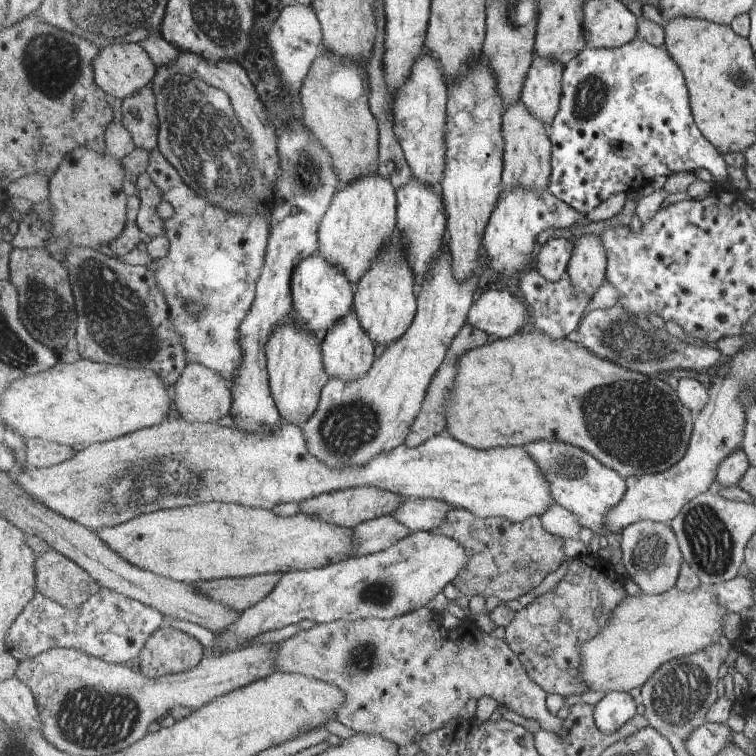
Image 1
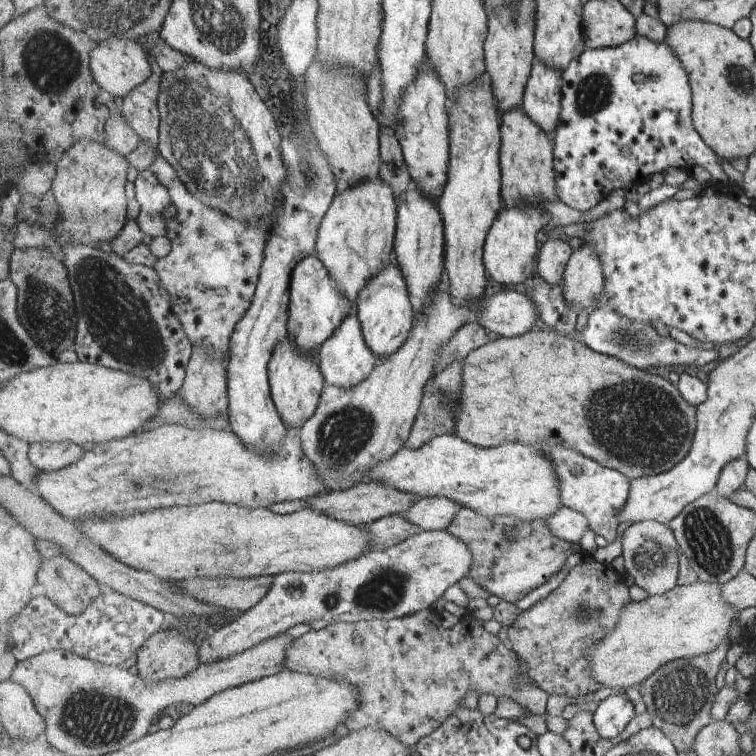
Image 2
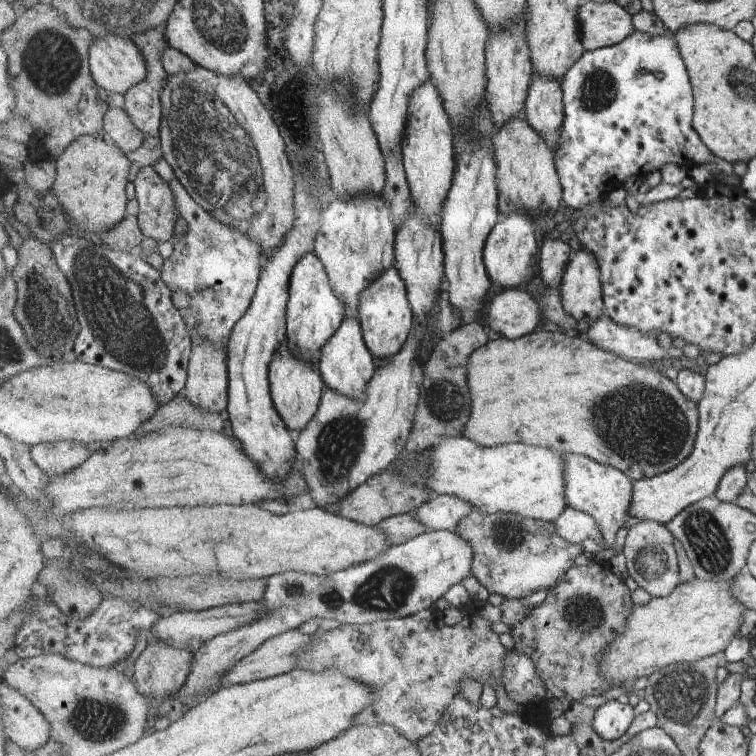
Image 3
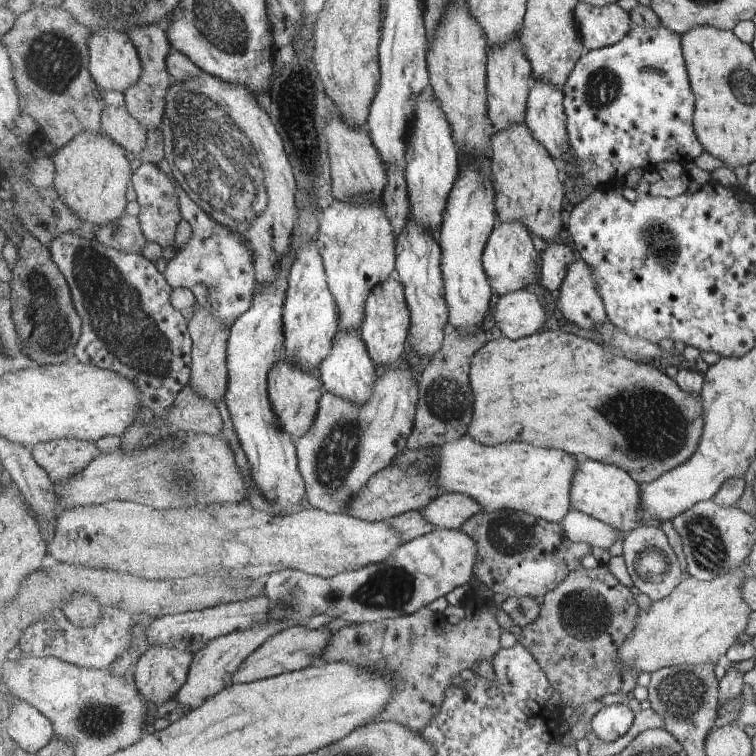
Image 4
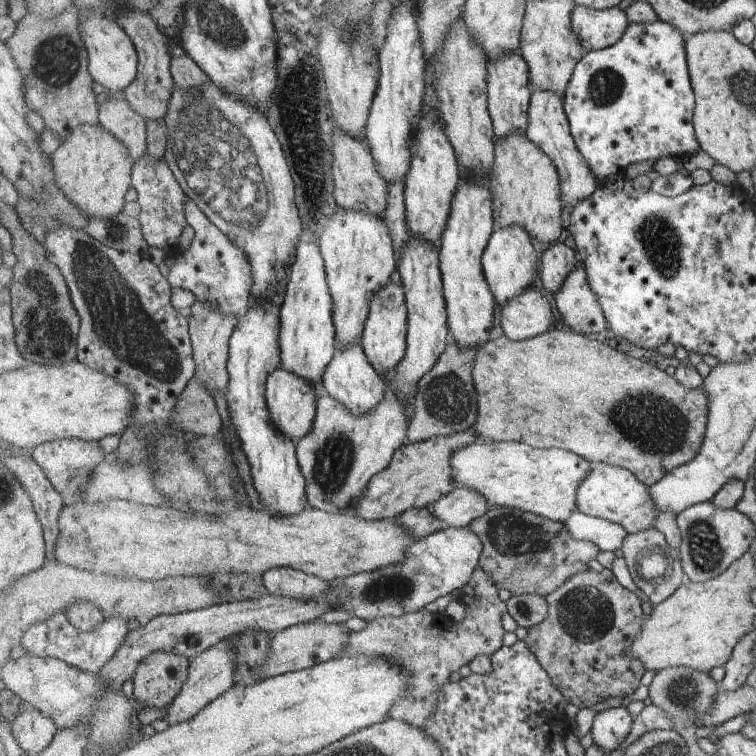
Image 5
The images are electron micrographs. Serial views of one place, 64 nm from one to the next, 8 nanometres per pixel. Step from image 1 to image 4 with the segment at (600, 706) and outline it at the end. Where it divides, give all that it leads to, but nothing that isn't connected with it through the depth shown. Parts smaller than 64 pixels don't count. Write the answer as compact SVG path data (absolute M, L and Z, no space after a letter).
M626 701L615 705L607 703L593 716L591 733L599 740L613 744L632 729L635 720L636 714L626 705Z

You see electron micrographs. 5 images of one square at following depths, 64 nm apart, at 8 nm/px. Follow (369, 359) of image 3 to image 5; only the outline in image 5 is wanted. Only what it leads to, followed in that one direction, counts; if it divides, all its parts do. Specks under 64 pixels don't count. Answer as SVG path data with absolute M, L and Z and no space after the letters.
M362 344L351 346L351 348L341 348L337 345L333 360L325 370L323 384L328 394L336 398L337 402L341 402L352 415L365 416L375 406L379 406L379 402L385 398L388 387L385 379L380 374L377 374L373 364L369 362Z

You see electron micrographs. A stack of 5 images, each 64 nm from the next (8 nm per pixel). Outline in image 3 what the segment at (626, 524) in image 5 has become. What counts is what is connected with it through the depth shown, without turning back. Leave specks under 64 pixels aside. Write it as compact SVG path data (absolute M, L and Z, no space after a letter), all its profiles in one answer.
M561 452L568 470L566 473L566 502L568 507L589 514L597 523L607 547L613 547L617 532L625 526L630 516L629 508L633 496L633 480L623 471L610 465L603 465L587 456Z

